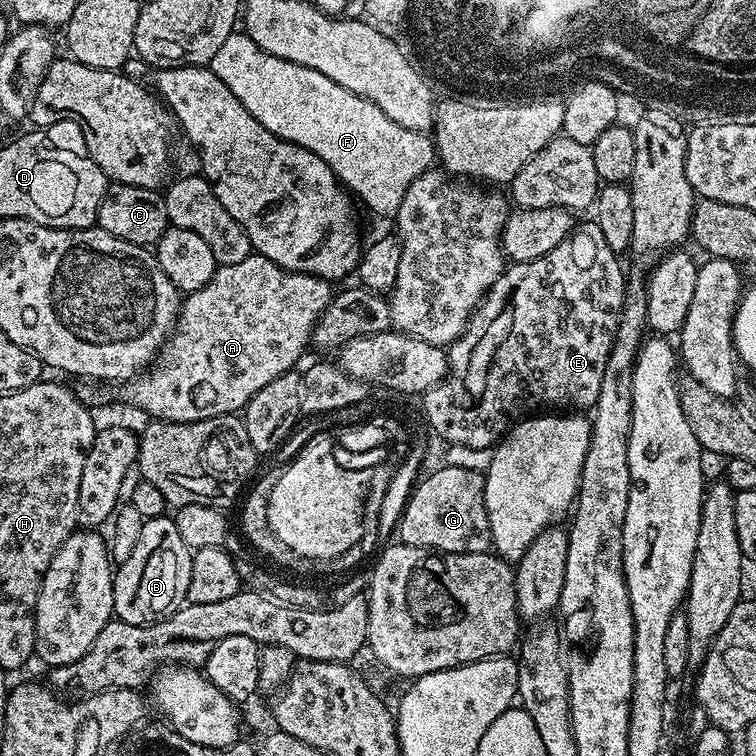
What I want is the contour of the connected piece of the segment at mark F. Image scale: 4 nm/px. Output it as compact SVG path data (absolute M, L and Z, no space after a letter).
M244 30L232 32L230 38L226 38L226 42L222 42L222 47L219 48L218 54L214 54L210 67L214 74L218 74L218 78L222 78L222 82L226 82L226 86L230 86L230 94L234 94L234 98L238 98L238 102L242 102L242 106L246 106L246 110L250 110L250 114L254 114L254 118L258 118L258 122L262 122L262 126L266 126L266 130L270 130L270 134L274 134L286 142L294 142L298 146L318 154L318 158L322 158L322 162L326 162L326 166L330 166L330 170L334 170L334 174L340 180L340 183L348 189L349 193L359 203L361 200L376 216L395 217L398 206L402 206L402 198L406 198L406 192L410 190L410 184L424 172L429 171L437 159L434 140L429 133L408 130L406 126L400 126L398 122L388 118L373 101L351 93L347 88L332 82L330 78L326 78L325 74L320 74L318 71L308 69L306 66L296 65L294 62L287 61L284 58L278 58L273 56L273 54L263 52Z

